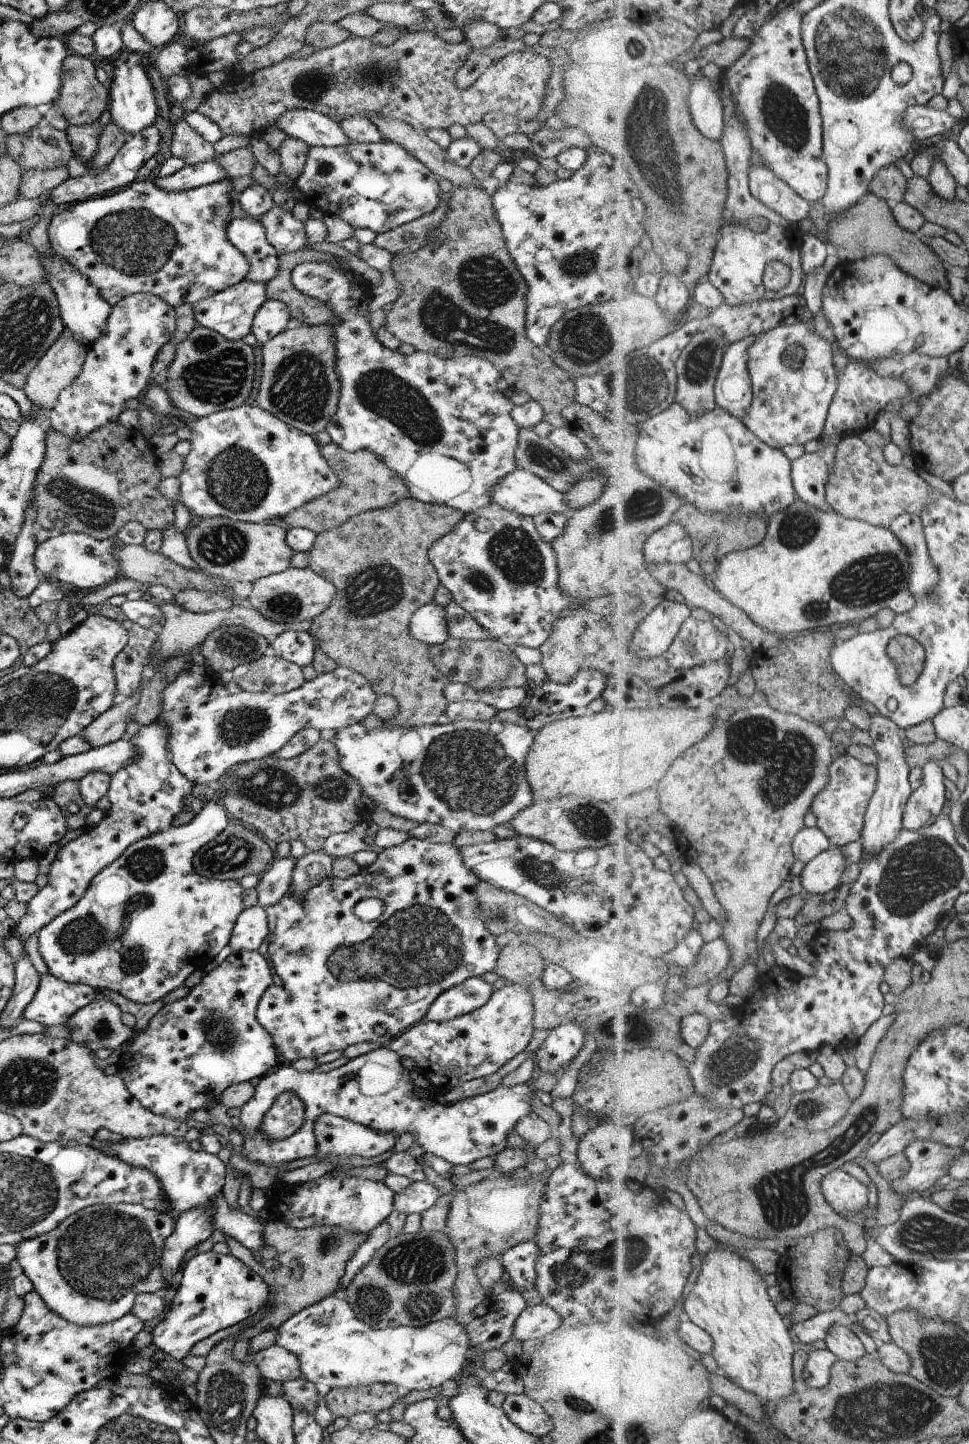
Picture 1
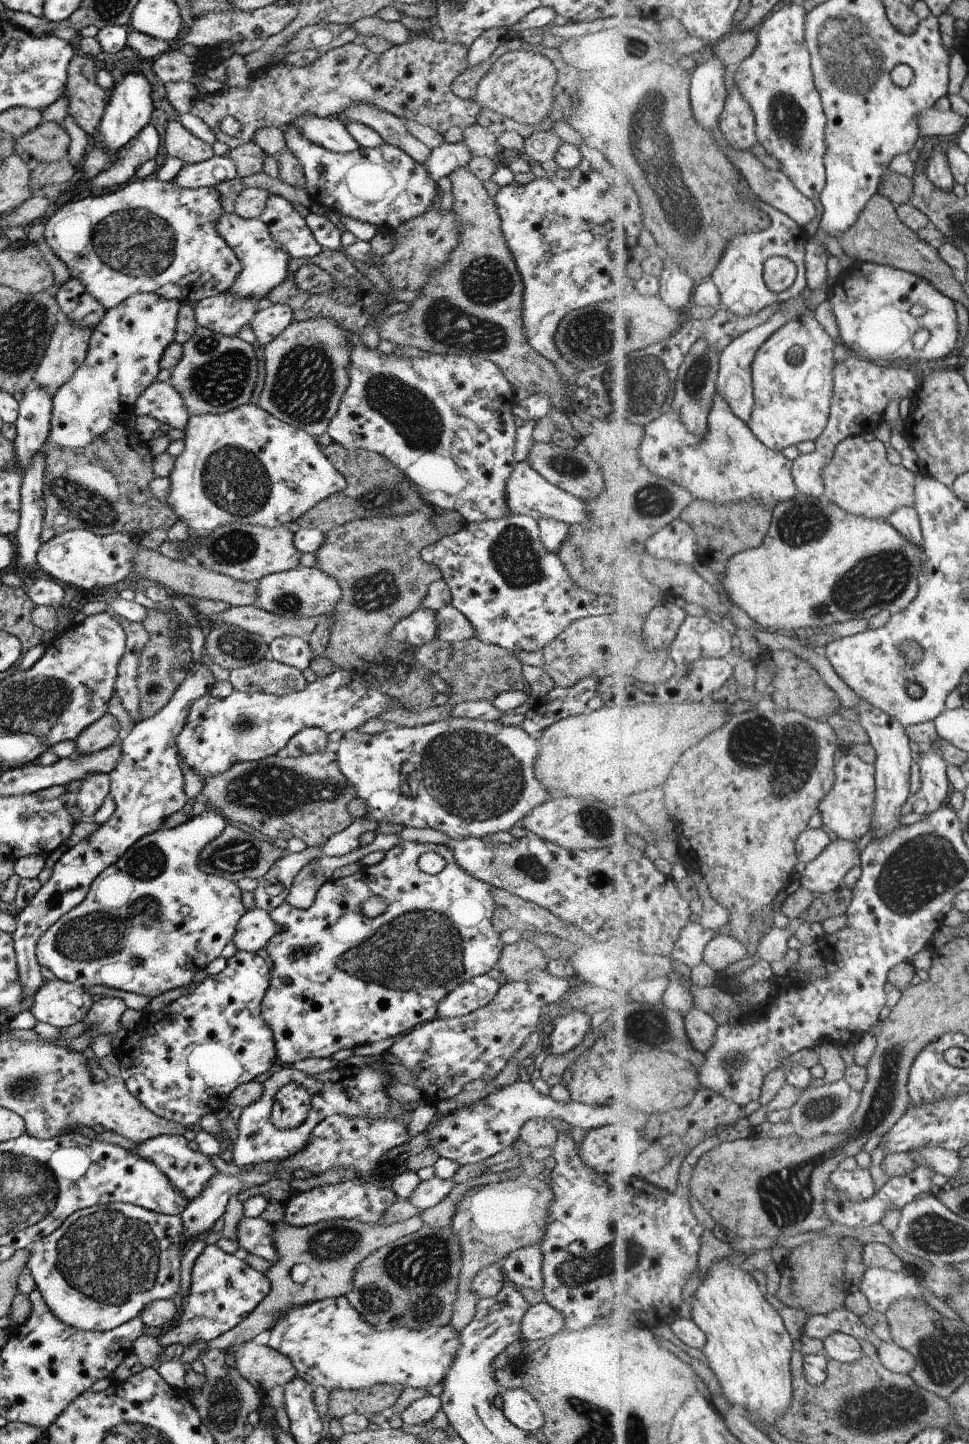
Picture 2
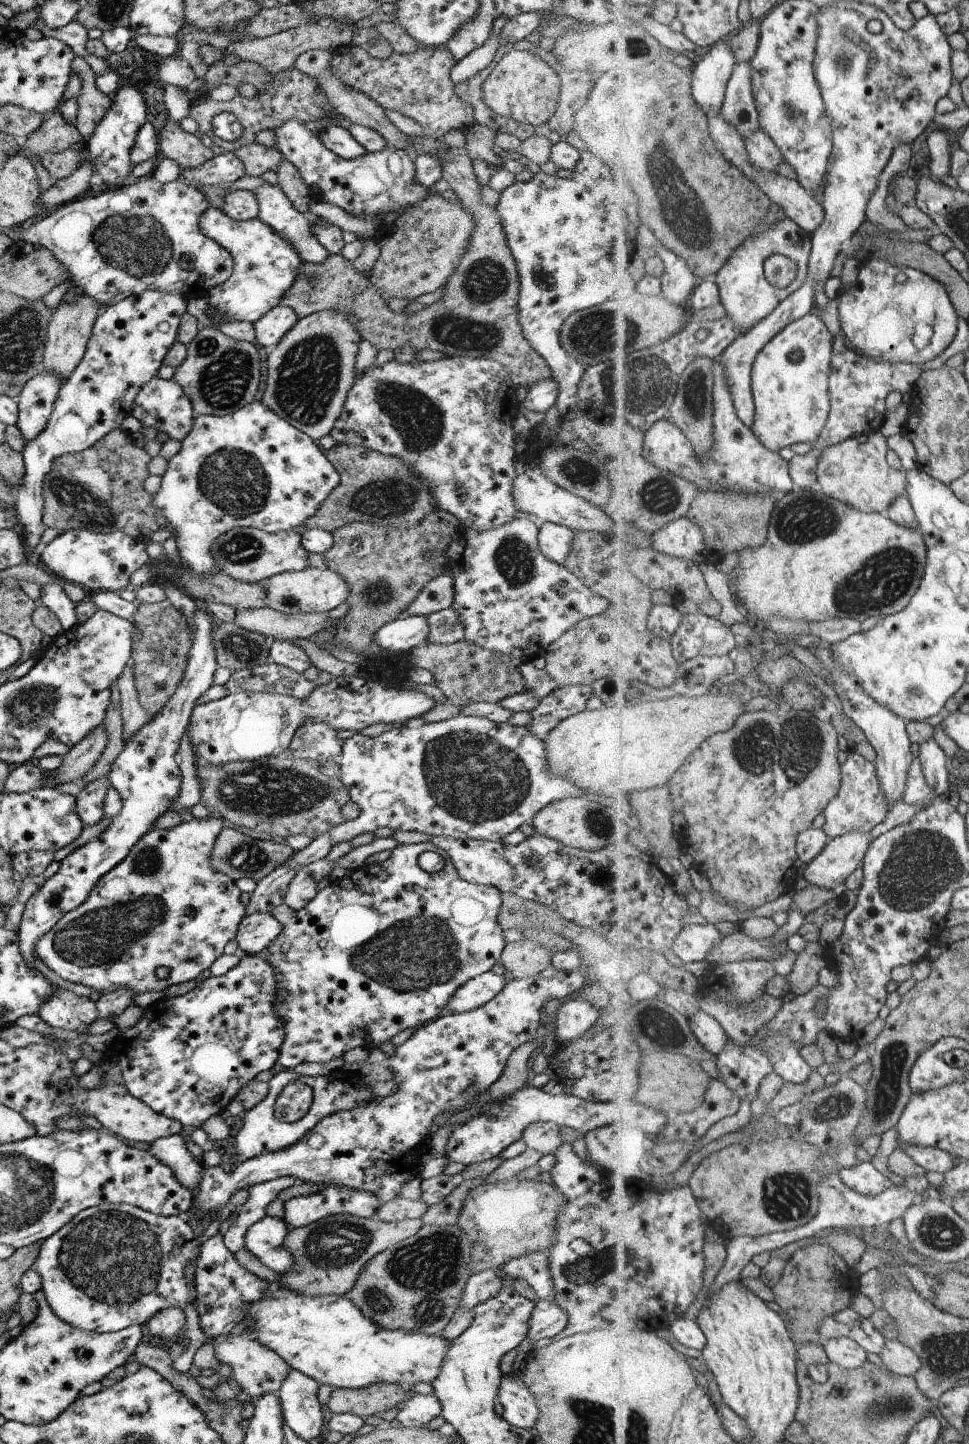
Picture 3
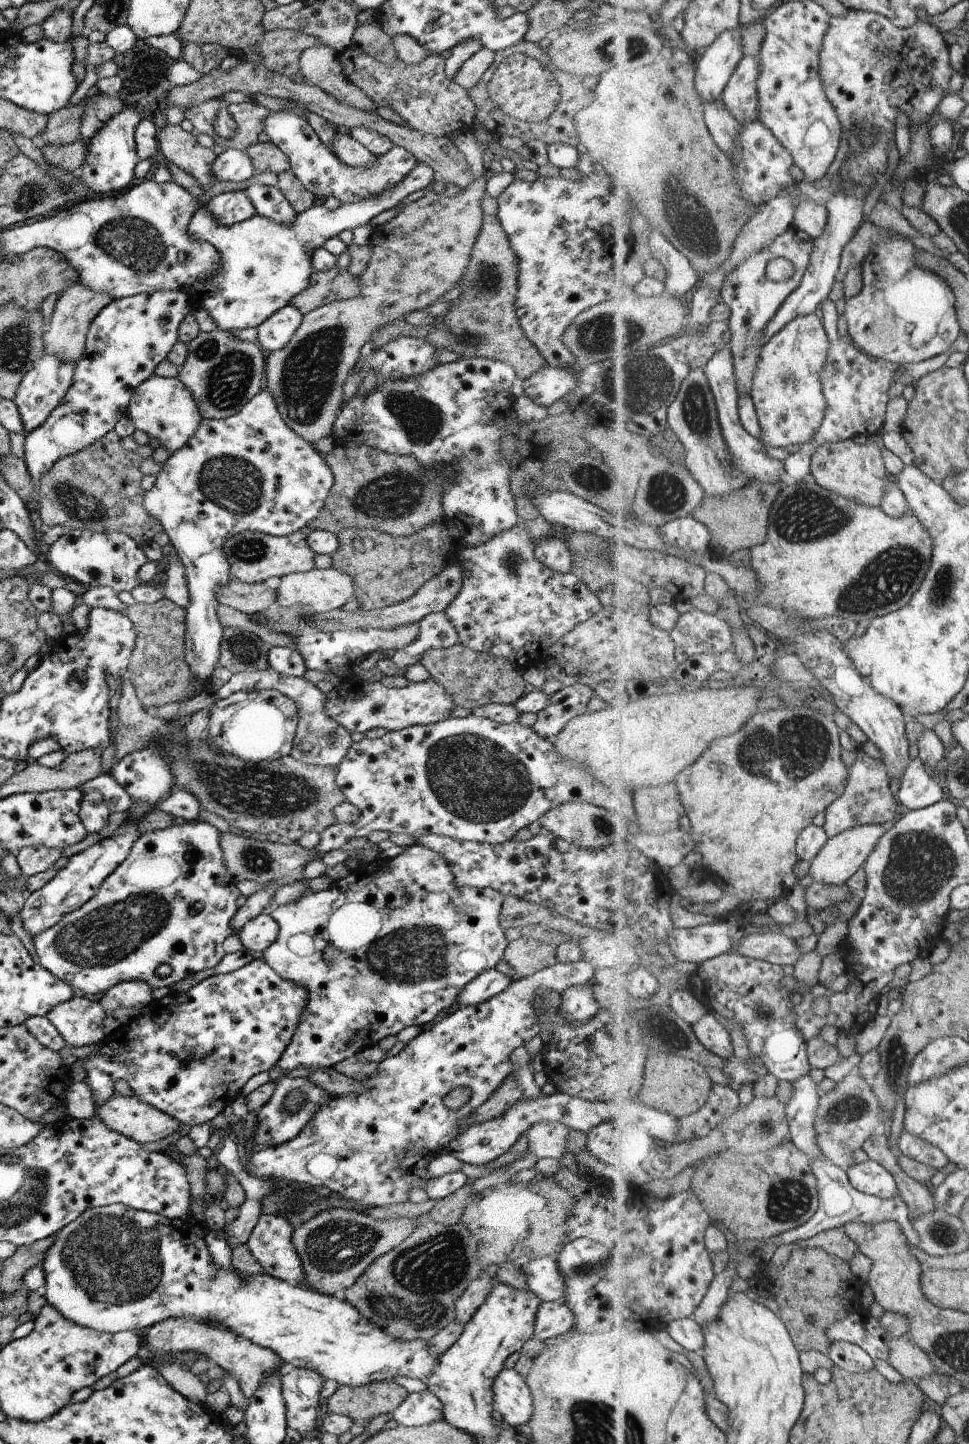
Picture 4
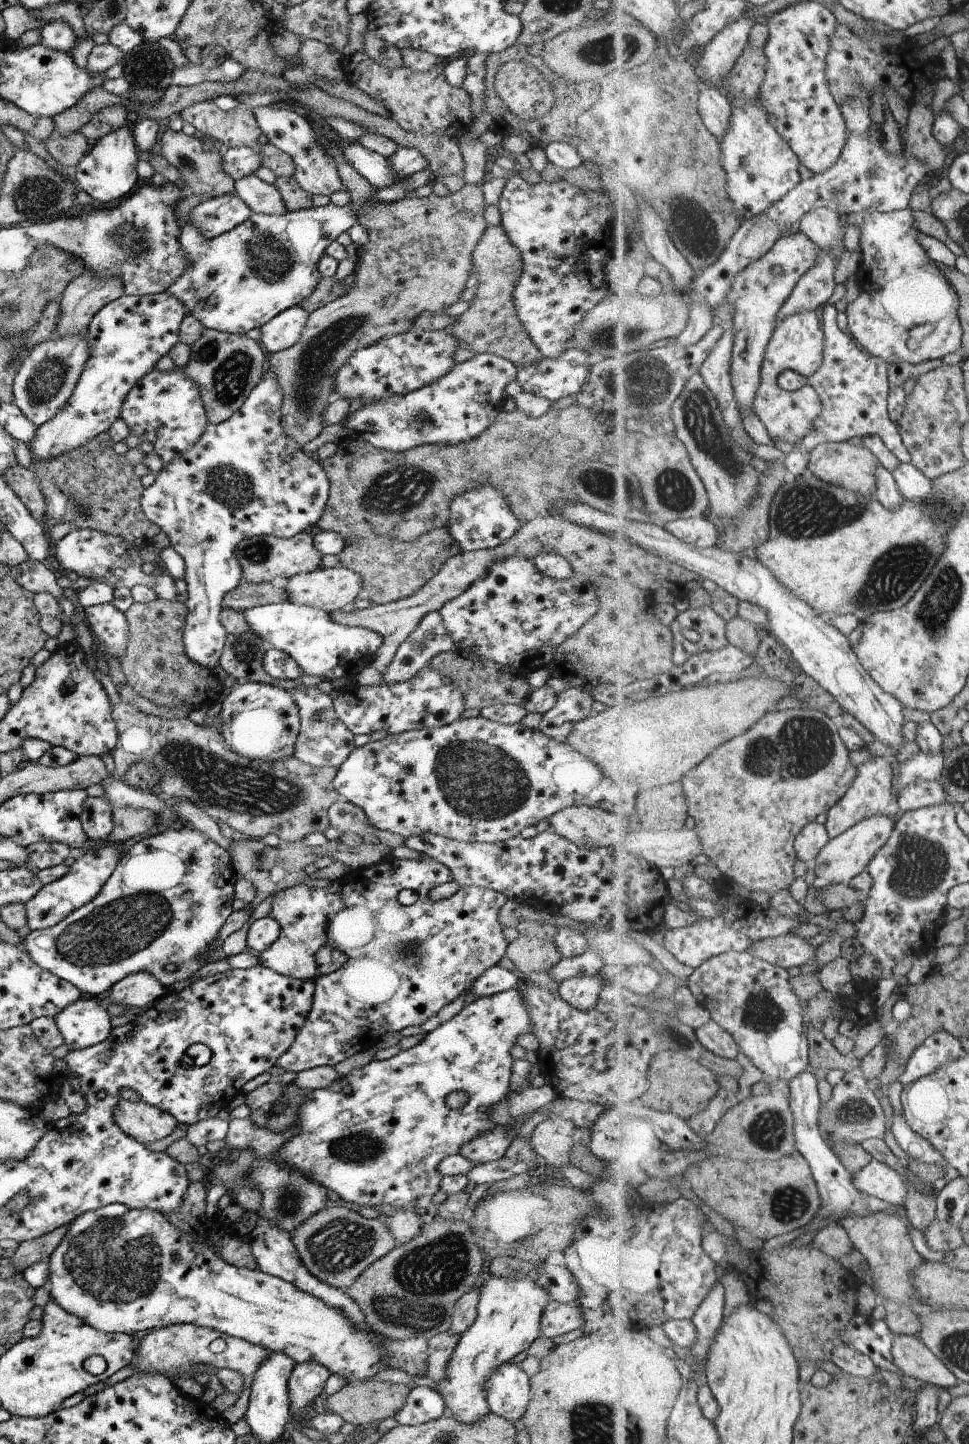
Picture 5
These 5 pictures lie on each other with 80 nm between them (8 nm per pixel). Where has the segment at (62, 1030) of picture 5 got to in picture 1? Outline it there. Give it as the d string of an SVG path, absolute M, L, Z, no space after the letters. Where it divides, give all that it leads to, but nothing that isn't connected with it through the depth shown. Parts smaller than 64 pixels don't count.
M49 973L39 974L38 985L33 998L27 1003L23 1009L22 1018L27 1020L35 1020L43 1027L59 1026L59 1024L66 1024L66 1020L70 1018L73 1012L78 1008L89 1004L94 998L96 991L87 985L80 985L77 983L66 983Z

